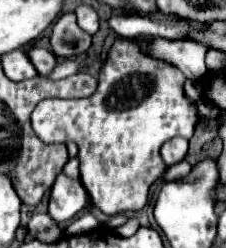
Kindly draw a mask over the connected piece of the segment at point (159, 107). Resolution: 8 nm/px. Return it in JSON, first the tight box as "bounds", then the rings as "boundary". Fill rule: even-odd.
{"bounds":[33,39,197,215],"boundary":[[[117,39],[99,71],[97,91],[85,99],[49,97],[39,101],[33,111],[33,131],[43,143],[77,143],[81,183],[97,209],[107,215],[139,211],[147,203],[149,187],[167,171],[167,165],[159,155],[161,145],[173,137],[193,137],[197,115],[193,105],[185,99],[183,81],[185,77],[177,67],[165,65],[163,61],[153,61],[153,57],[141,53],[133,41]]]}

